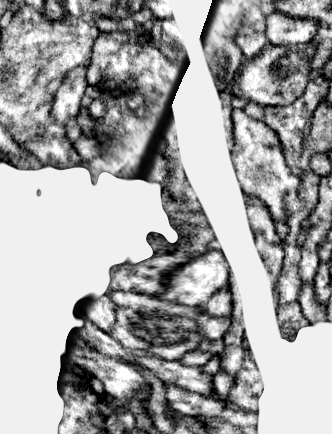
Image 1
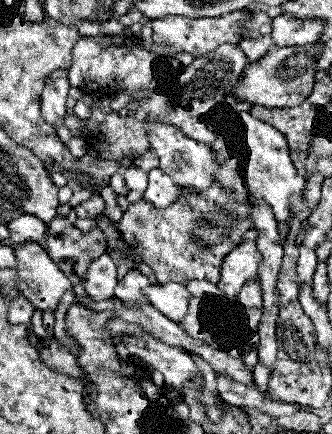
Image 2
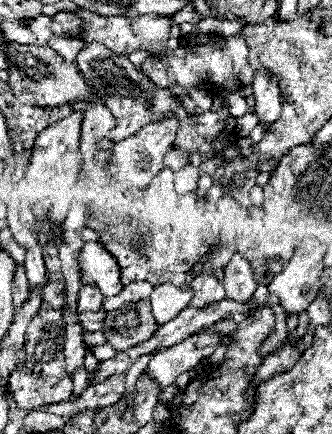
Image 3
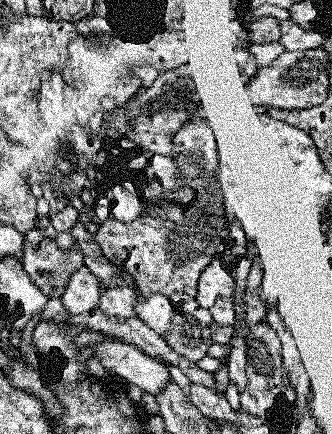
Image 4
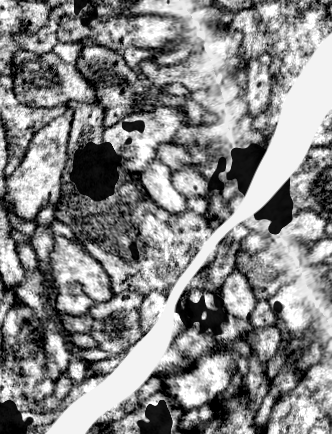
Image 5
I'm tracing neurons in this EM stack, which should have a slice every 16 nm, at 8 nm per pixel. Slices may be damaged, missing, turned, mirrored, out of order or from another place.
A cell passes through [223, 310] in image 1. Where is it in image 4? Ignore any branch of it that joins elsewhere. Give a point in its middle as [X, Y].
[223, 314]

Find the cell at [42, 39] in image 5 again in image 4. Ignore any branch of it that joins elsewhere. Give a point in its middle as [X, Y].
[292, 37]

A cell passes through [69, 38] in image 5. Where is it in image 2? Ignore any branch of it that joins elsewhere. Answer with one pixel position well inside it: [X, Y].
[259, 22]

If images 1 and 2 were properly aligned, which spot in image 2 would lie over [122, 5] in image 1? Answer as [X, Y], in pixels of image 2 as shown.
[105, 9]

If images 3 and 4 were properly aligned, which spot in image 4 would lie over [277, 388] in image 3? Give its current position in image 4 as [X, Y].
[22, 404]

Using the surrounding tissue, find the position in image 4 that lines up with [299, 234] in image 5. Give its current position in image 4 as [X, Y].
[8, 250]

